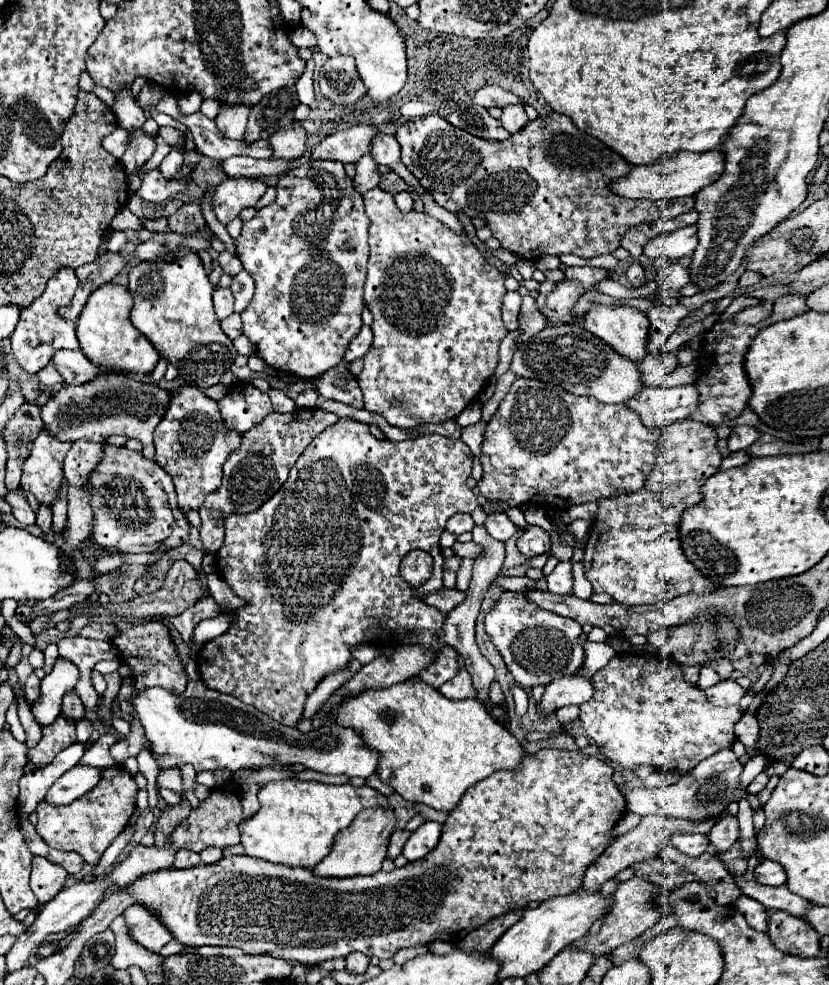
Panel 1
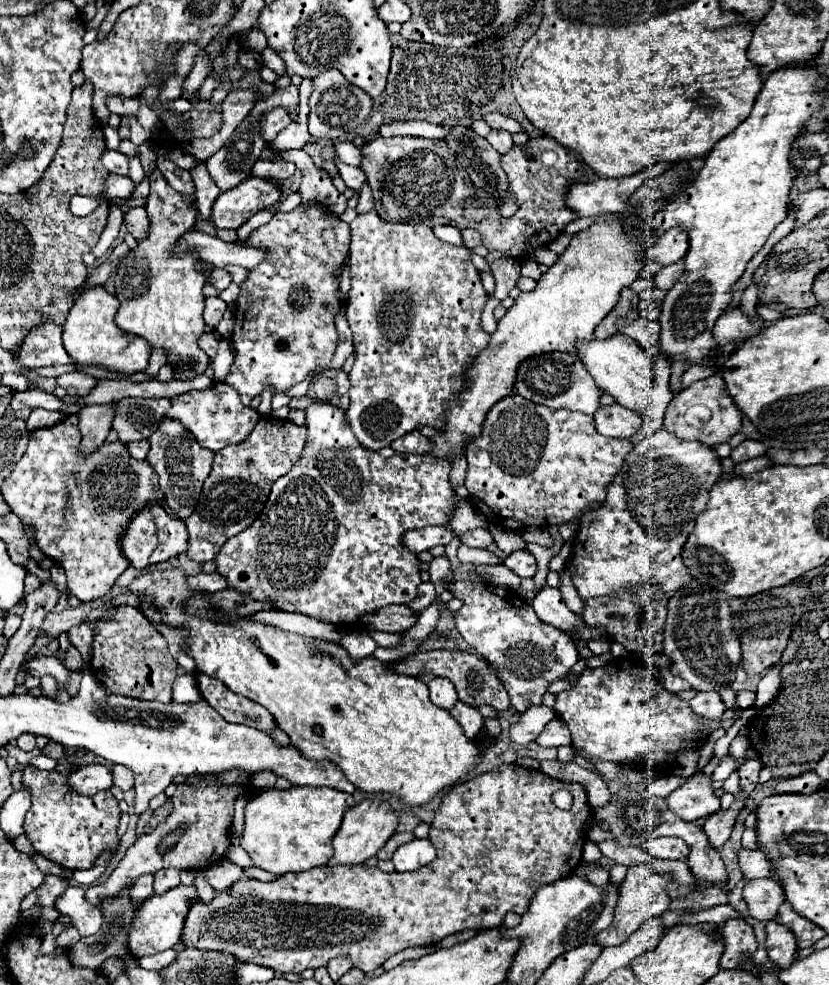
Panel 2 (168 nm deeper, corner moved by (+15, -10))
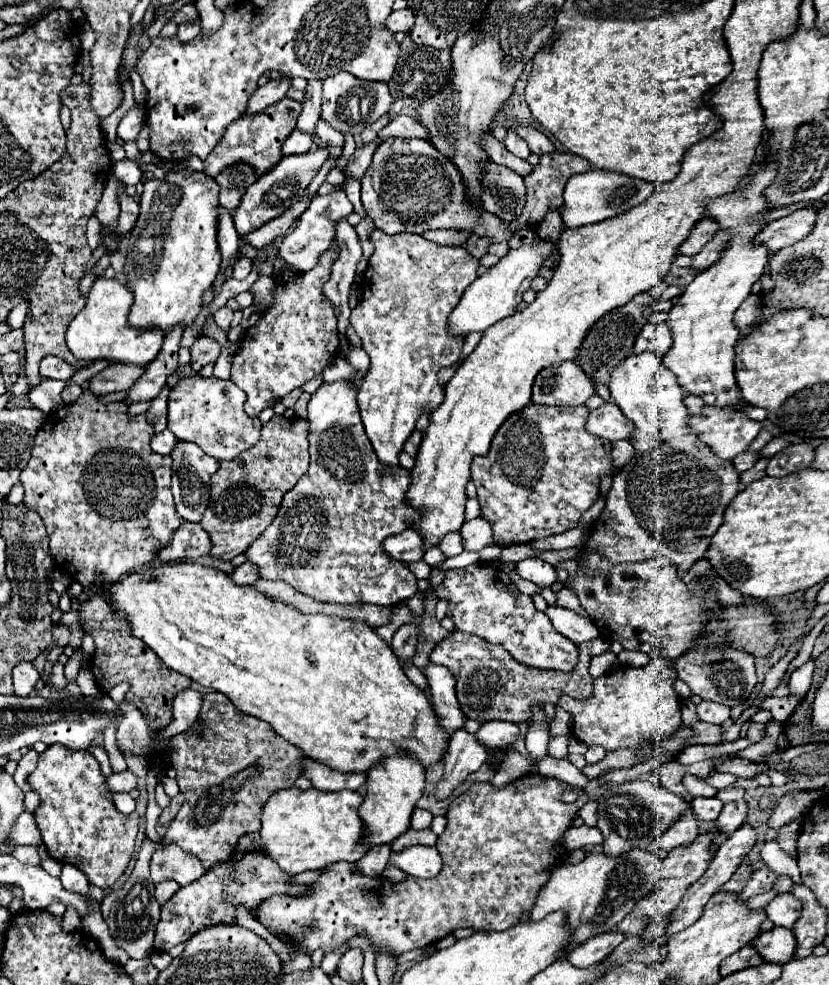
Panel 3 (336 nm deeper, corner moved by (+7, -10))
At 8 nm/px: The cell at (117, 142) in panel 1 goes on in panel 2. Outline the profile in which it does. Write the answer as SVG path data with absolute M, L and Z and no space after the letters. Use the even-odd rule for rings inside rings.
M106 149L106 151L102 153L100 161L102 161L102 165L104 165L108 171L112 171L112 173L120 173L120 175L126 175L126 173L128 173L128 157L126 157L124 153L120 153L120 151L110 151L110 149Z

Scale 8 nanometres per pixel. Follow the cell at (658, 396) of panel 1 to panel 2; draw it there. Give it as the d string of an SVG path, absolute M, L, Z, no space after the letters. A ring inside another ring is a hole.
M620 403L600 407L594 413L594 421L596 421L596 429L606 437L630 439L642 431L642 415L622 407Z

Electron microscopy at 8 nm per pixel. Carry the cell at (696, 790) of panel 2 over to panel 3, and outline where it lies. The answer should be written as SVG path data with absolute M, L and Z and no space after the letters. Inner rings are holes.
M696 797L692 801L692 811L700 821L714 821L722 811L722 801L716 797Z

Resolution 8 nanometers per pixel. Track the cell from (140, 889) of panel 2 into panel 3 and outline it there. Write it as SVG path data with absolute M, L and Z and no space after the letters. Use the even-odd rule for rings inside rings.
M164 845L156 847L150 861L150 869L154 869L154 883L172 879L178 885L188 885L206 873L196 855L180 851L180 847L164 847Z

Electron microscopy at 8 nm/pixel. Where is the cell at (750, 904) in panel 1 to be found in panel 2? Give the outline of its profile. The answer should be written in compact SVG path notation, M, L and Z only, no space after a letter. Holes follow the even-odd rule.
M742 917L728 919L724 923L722 939L724 939L724 953L720 959L722 969L740 967L740 959L752 957L756 947L758 947L752 925L748 925Z

